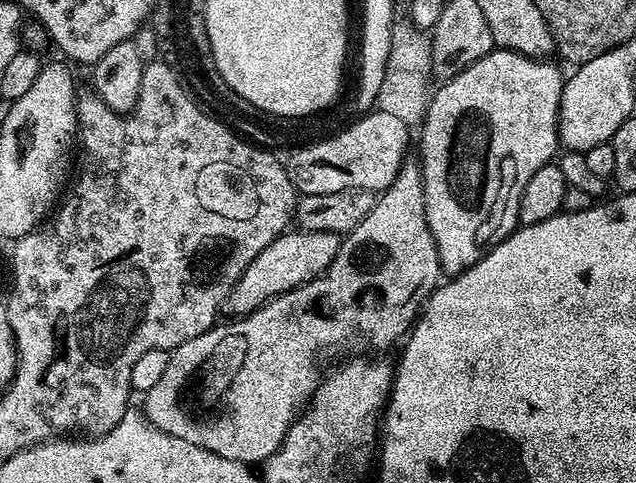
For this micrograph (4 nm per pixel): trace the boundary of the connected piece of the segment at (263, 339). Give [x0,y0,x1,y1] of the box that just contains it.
[141,159,440,467]

